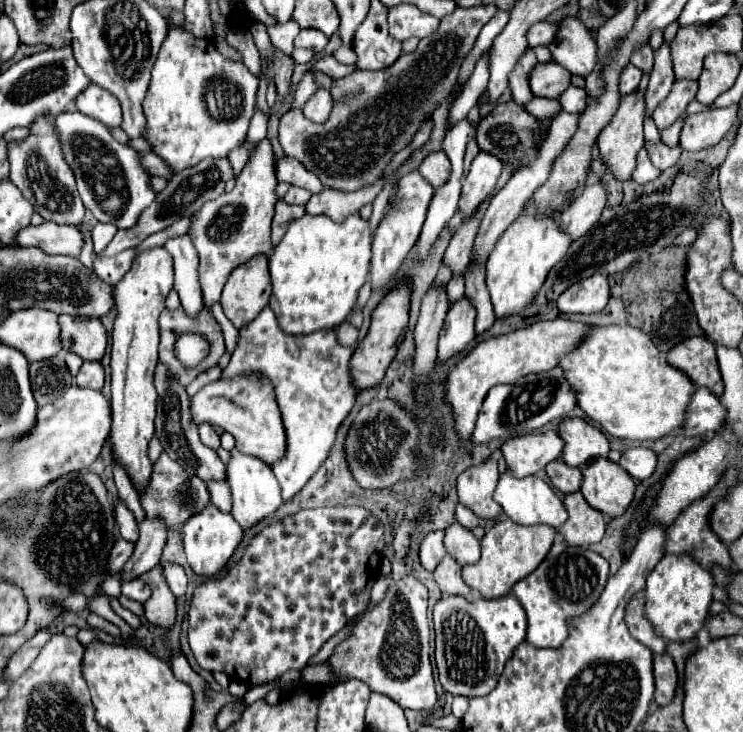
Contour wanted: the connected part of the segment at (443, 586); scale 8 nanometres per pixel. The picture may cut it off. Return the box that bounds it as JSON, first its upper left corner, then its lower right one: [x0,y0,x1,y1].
[434,556,472,600]

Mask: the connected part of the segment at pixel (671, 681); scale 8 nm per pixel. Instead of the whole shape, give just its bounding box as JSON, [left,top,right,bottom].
[654,654,678,706]

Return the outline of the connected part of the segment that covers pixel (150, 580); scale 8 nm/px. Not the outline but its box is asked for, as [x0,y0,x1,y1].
[138,566,176,626]

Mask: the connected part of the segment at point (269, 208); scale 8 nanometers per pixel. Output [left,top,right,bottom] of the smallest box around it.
[186,138,276,308]

